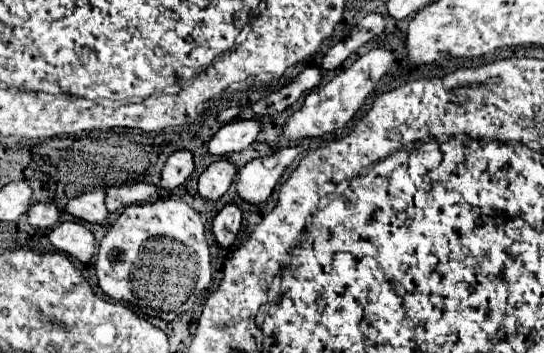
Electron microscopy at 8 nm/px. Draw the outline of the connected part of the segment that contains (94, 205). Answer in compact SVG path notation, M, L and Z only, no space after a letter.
M91 191L83 193L75 199L71 199L65 207L65 213L69 213L75 219L87 221L87 223L99 223L103 225L107 219L107 209L105 209L105 191Z

